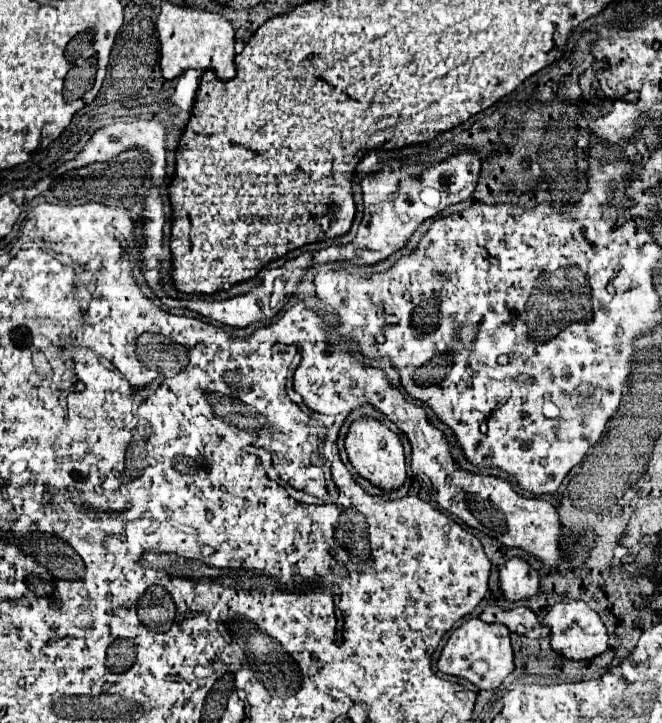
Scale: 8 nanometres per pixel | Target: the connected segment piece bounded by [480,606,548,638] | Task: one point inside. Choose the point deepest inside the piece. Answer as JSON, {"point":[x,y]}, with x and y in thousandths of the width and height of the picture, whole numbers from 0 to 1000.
{"point":[790,856]}

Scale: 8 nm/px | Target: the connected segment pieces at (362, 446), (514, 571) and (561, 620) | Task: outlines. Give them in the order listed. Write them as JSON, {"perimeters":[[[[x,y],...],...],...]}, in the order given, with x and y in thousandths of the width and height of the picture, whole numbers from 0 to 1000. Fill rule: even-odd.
{"perimeters":[[[[565,578],[538,581],[529,589],[529,598],[523,603],[523,625],[526,625],[529,642],[535,645],[535,650],[547,661],[553,661],[556,667],[562,667],[568,675],[574,675],[580,680],[607,675],[607,669],[613,664],[610,620],[607,620],[604,606],[592,595],[586,595],[577,584],[571,584]]],[[[770,772],[755,786],[755,816],[758,824],[770,833],[792,830],[810,822],[816,799],[813,791],[789,772]]],[[[855,830],[831,841],[825,855],[819,858],[822,866],[831,869],[831,893],[837,902],[858,913],[894,913],[918,899],[918,877],[906,858],[906,852],[888,841],[885,833]]]]}

